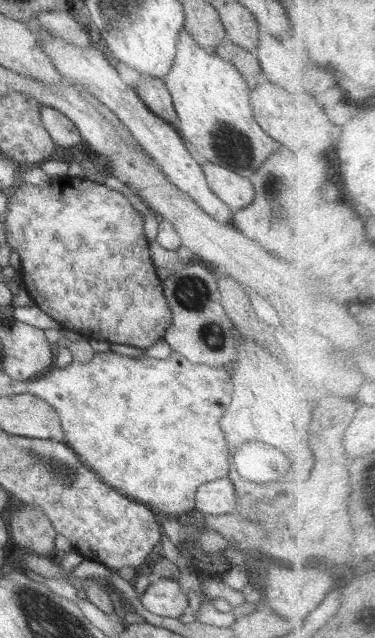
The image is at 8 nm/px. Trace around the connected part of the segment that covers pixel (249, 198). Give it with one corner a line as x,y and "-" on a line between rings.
192,148
190,153
203,168
210,190
234,212
254,202
255,188
249,178
207,161

